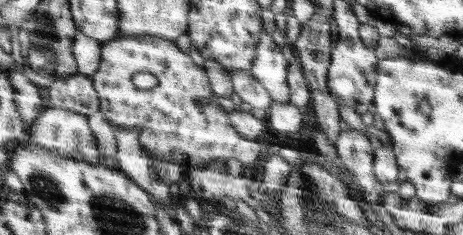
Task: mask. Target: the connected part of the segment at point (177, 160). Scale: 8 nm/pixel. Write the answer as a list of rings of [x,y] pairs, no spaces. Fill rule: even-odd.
[[[158,36],[110,40],[102,46],[98,70],[90,78],[99,99],[99,111],[110,126],[138,130],[145,152],[165,165],[175,166],[181,174],[230,157],[247,167],[260,155],[256,140],[243,137],[231,126],[229,113],[216,102],[206,73],[192,63],[188,51],[180,51],[172,41]],[[138,72],[152,73],[158,84],[148,90],[137,88],[132,77]],[[201,97],[212,97],[212,103],[198,103]]]

